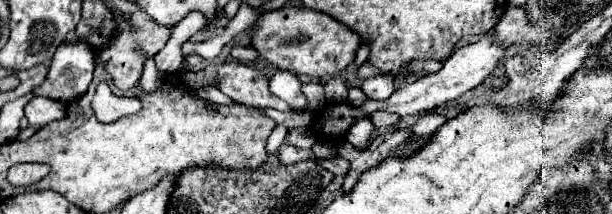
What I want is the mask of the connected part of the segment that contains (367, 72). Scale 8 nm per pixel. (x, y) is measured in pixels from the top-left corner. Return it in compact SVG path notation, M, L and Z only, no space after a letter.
M364 62L364 64L356 70L356 76L360 76L362 80L366 80L366 78L374 78L374 76L380 76L380 74L390 74L390 76L396 76L396 72L382 72L382 70L378 70L378 68L370 66L368 62Z

